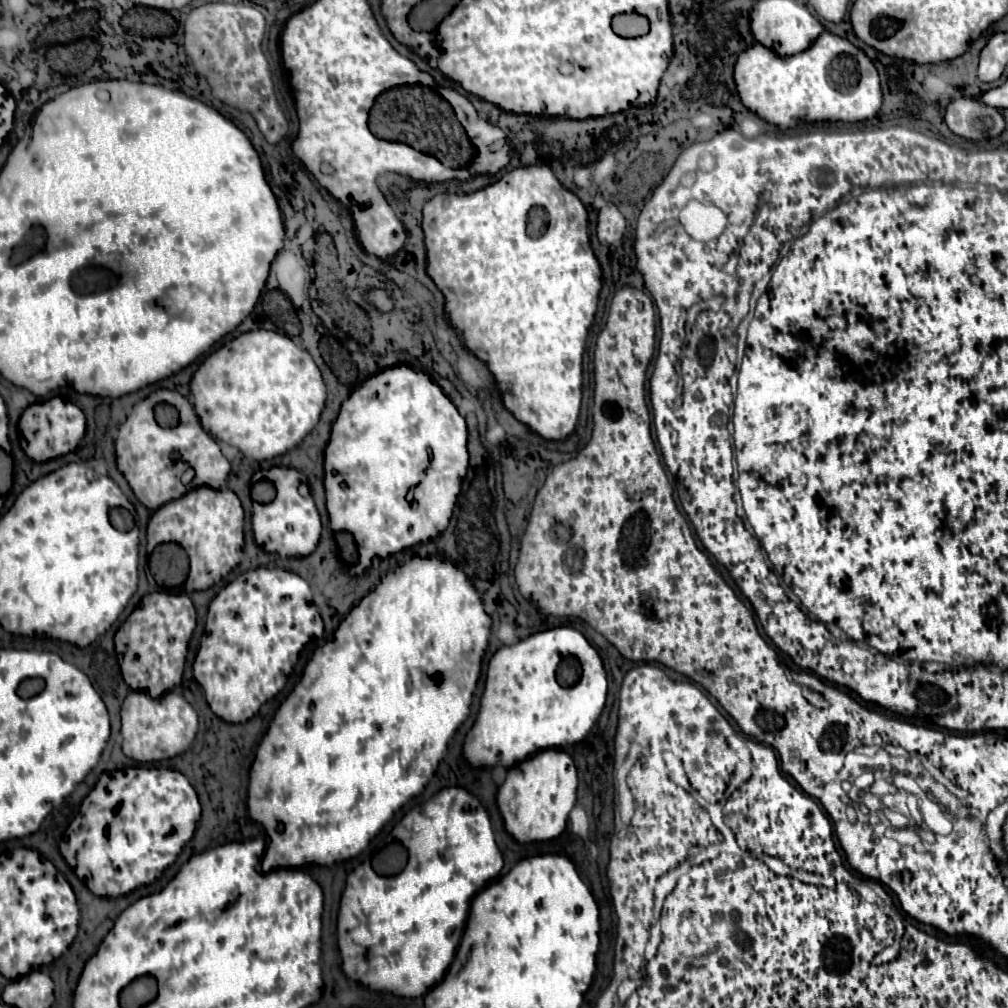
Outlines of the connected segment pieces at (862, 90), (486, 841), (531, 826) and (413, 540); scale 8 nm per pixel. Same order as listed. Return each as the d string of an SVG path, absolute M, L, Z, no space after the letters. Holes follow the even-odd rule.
M824 31L814 41L814 45L810 45L806 51L796 53L792 57L778 57L774 51L770 51L768 47L760 45L760 43L750 45L750 49L742 51L738 61L736 61L734 81L736 81L736 91L738 91L744 107L780 129L794 127L796 121L848 121L848 123L856 123L856 121L872 119L882 105L880 79L878 79L878 71L872 65L872 61L858 47L854 47L850 41L836 37L828 31Z
M460 787L442 789L422 807L406 813L391 834L406 847L408 863L394 877L376 875L368 862L348 875L338 913L338 949L346 977L354 977L354 981L362 981L370 989L418 999L444 977L462 939L472 897L498 879L504 861L496 847L488 813L474 795Z
M544 749L508 769L506 781L498 789L496 805L500 809L506 831L518 843L550 841L558 837L568 823L568 815L576 803L576 767L562 749Z
M396 365L370 377L342 403L330 443L324 451L324 488L330 527L334 531L350 531L358 543L360 563L352 567L352 575L362 575L372 565L374 557L386 559L390 553L398 553L400 529L410 533L406 549L420 541L430 541L446 529L468 469L466 437L466 421L454 403L428 375L406 365ZM362 461L374 461L380 463L380 467L372 467L372 471L362 469ZM410 489L414 493L412 501L406 499Z

